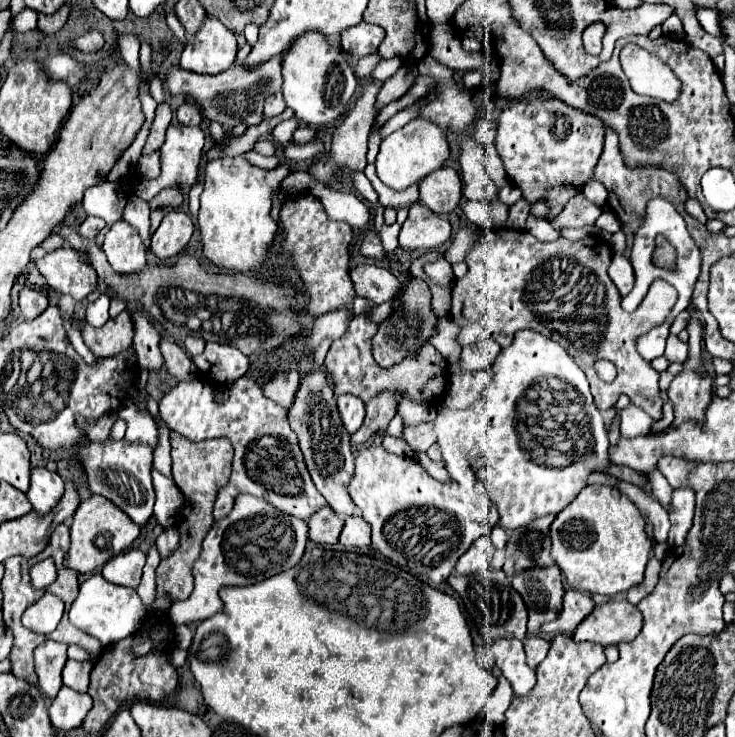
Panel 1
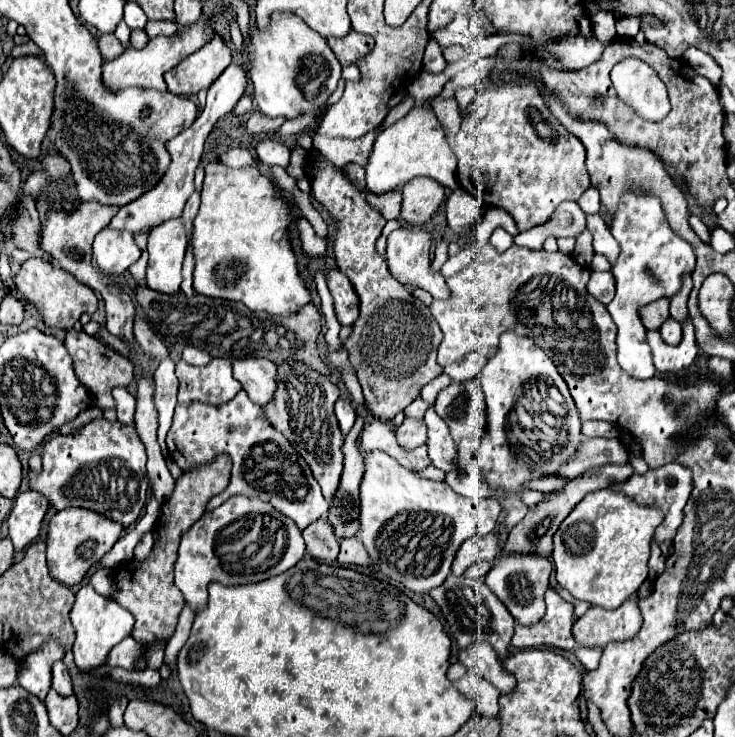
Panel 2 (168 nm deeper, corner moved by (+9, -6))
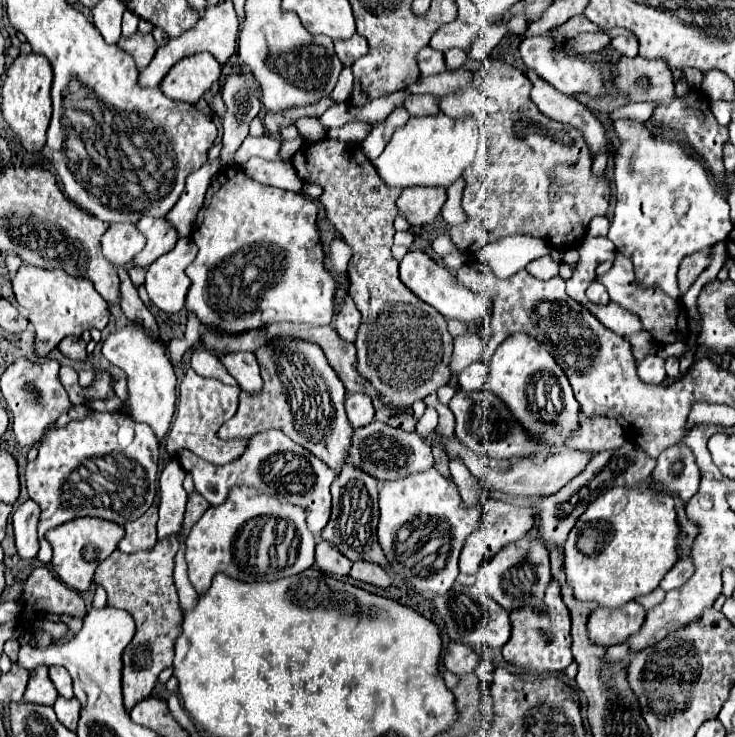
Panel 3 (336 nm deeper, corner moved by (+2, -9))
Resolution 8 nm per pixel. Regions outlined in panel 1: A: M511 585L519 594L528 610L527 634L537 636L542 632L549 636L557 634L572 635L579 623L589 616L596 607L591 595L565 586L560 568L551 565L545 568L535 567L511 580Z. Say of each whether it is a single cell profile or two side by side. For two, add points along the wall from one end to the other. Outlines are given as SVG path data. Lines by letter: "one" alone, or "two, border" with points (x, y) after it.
A: two, border (567, 588), (562, 597), (560, 612), (554, 619), (546, 622), (540, 628), (542, 631)

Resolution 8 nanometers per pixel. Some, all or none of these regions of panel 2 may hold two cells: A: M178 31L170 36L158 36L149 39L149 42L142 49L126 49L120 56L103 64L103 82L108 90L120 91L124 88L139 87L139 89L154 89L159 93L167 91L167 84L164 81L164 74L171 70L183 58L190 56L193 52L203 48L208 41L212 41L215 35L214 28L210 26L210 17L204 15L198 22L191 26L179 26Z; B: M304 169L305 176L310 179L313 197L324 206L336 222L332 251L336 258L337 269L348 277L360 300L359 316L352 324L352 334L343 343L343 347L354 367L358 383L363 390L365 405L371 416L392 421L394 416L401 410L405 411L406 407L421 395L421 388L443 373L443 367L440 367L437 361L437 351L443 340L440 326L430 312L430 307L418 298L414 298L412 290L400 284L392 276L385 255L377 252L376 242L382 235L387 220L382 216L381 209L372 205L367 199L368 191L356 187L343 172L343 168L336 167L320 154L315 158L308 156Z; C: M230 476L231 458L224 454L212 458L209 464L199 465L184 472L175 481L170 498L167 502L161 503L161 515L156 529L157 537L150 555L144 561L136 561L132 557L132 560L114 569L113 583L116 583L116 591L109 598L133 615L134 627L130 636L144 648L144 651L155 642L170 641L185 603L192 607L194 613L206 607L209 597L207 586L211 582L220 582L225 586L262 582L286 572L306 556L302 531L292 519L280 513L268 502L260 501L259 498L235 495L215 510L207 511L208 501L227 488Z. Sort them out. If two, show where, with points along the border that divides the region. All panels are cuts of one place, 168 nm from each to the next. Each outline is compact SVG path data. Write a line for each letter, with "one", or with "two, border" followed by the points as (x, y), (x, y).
A: one
B: one
C: two, border (206, 511), (181, 536), (177, 547), (172, 571), (173, 582), (186, 602)

